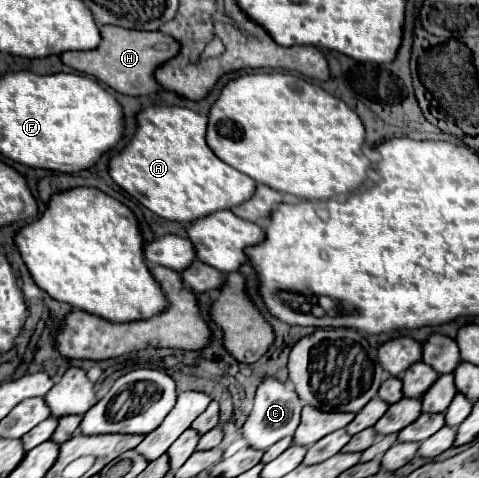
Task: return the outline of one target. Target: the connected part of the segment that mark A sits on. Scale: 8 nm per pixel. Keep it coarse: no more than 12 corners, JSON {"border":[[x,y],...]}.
{"border":[[184,107],[138,113],[110,177],[162,219],[234,209],[256,181]]}

